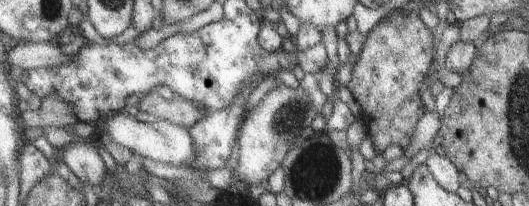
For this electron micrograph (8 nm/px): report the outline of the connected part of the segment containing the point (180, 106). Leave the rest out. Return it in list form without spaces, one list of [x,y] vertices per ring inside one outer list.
[[[153,92],[148,96],[142,96],[136,106],[138,110],[148,112],[157,119],[191,128],[200,118],[206,118],[207,115],[204,108],[194,106],[190,100],[184,100],[176,94],[171,99],[165,99],[158,92]]]

